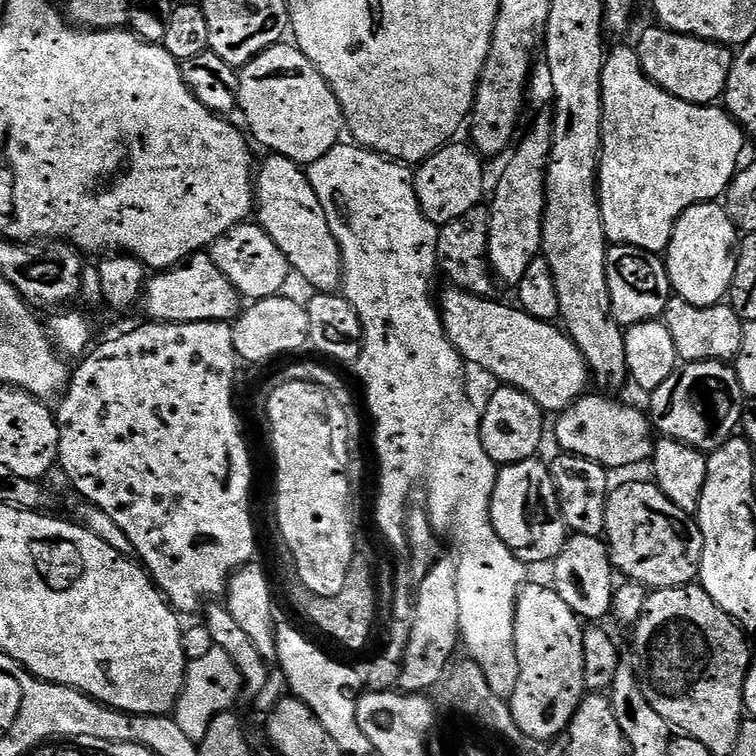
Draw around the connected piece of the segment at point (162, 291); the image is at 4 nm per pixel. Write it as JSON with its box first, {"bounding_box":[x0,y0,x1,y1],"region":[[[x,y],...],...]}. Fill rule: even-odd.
{"bounding_box":[142,255,242,324],"region":[[[211,255],[189,256],[175,268],[157,271],[149,279],[142,297],[142,308],[148,311],[147,319],[161,324],[189,324],[190,322],[235,321],[242,311],[240,291],[218,270]]]}

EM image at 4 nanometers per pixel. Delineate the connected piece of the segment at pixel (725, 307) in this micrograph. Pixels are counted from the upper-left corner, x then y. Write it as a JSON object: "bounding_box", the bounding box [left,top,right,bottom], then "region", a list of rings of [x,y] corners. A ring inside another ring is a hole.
{"bounding_box":[662,295,745,362],"region":[[[673,295],[662,317],[663,324],[669,328],[679,359],[684,362],[702,362],[703,360],[735,361],[742,350],[742,334],[745,321],[734,314],[731,304],[721,302],[714,306],[694,306],[681,296]]]}

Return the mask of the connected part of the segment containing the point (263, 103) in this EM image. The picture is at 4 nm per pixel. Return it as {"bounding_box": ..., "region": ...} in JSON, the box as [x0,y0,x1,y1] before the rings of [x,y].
{"bounding_box":[238,42,346,166],"region":[[[281,42],[270,46],[239,69],[239,73],[238,108],[241,113],[244,111],[251,139],[268,148],[264,150],[307,166],[318,162],[322,154],[341,143],[343,136],[340,135],[346,132],[342,106],[326,78],[318,74],[314,62],[310,62],[295,43]]]}

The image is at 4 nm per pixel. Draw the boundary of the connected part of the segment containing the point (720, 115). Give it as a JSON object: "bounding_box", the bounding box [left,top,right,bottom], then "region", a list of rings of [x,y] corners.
{"bounding_box":[600,46,745,253],"region":[[[629,46],[629,48],[616,48],[613,52],[611,49],[604,57],[602,114],[604,115],[604,121],[602,122],[604,133],[600,143],[600,209],[604,219],[604,232],[612,244],[629,244],[630,246],[638,246],[647,252],[663,253],[674,234],[676,220],[686,209],[692,208],[696,204],[719,201],[727,193],[728,185],[732,183],[742,164],[740,155],[744,152],[745,129],[737,124],[723,107],[711,104],[691,104],[685,100],[674,98],[669,92],[662,90],[644,73],[640,65],[640,56],[637,54],[635,47],[632,46]]]}

